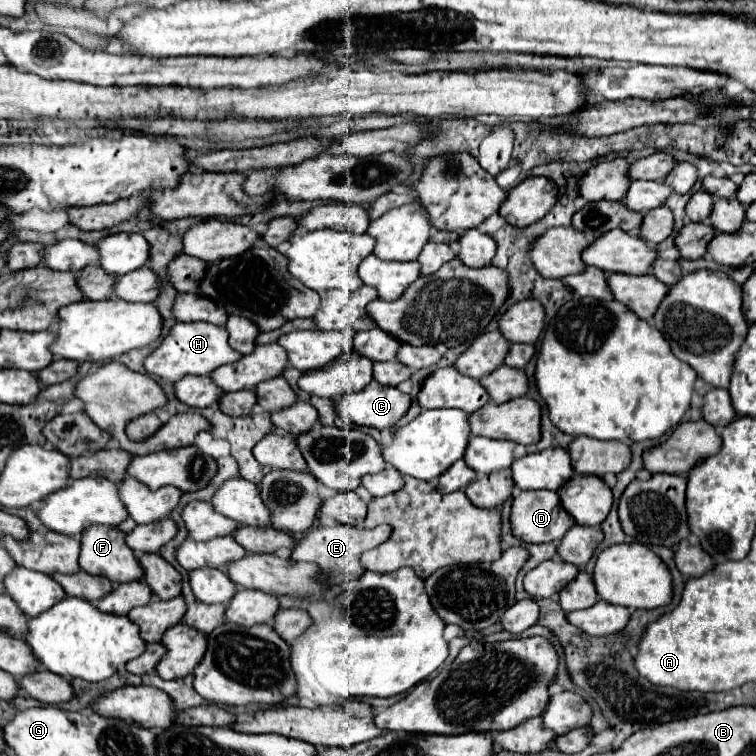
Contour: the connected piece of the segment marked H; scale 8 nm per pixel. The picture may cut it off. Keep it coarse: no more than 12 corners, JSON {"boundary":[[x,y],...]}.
{"boundary":[[178,322],[144,360],[178,382],[208,376],[242,354],[224,326]]}

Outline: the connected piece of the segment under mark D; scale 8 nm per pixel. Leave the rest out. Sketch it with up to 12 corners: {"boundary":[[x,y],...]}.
{"boundary":[[552,490],[512,502],[512,532],[528,544],[560,542],[576,520]]}

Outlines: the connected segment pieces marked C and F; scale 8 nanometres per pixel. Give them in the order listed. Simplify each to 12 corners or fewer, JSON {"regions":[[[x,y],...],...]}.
{"regions":[[[372,380],[336,402],[338,412],[370,428],[392,428],[410,394]],[[114,526],[82,532],[80,568],[112,584],[144,570]]]}

